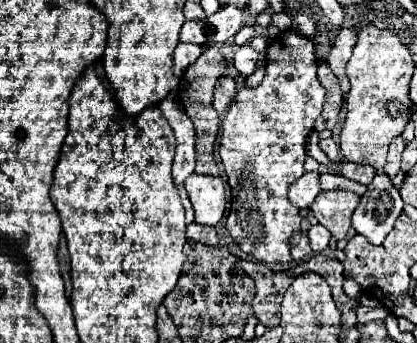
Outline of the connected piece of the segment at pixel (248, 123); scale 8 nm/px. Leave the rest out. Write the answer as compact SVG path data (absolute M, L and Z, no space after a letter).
M293 28L283 30L277 38L273 38L265 58L273 60L265 64L263 82L253 90L241 88L221 120L219 154L231 186L231 210L225 228L229 230L235 244L257 262L287 264L293 260L289 252L289 240L295 232L299 232L301 224L299 210L287 200L287 190L299 176L305 174L305 144L309 134L313 132L315 118L321 114L325 88L317 80L317 58L313 50L313 40Z

